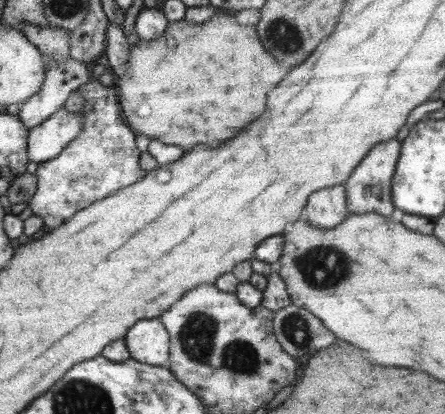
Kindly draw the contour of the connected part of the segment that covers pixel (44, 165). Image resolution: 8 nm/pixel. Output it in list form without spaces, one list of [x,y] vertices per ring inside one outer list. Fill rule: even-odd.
[[[97,79],[79,87],[78,92],[81,98],[85,98],[83,107],[78,111],[83,116],[83,130],[57,158],[37,164],[38,186],[28,206],[33,215],[43,218],[44,225],[31,239],[41,239],[47,233],[45,226],[50,230],[61,227],[67,219],[90,204],[106,199],[125,186],[139,183],[147,174],[139,164],[140,150],[135,146],[135,132],[121,116],[114,86],[105,87]]]

